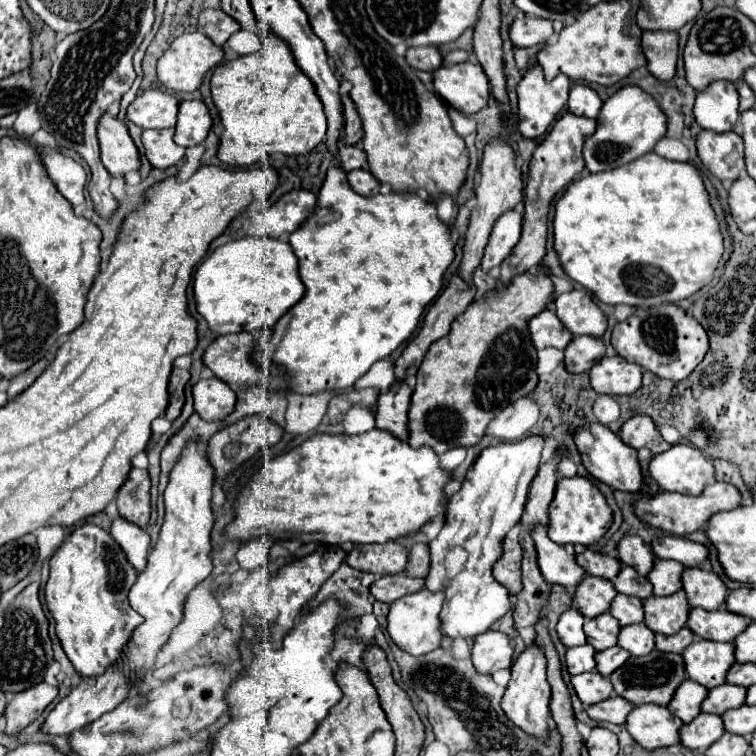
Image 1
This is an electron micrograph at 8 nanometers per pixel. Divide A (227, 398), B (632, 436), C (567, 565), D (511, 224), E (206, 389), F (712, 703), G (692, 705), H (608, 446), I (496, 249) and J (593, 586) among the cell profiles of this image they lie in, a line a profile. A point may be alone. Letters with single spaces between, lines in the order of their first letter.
A E
B
C
D I
F
G
H
J

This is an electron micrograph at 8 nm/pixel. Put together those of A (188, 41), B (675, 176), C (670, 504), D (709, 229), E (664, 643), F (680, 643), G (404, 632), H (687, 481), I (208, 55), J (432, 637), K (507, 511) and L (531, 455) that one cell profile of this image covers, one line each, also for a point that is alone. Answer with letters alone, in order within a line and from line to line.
A I
B D
C
E F
G J
H
K L

